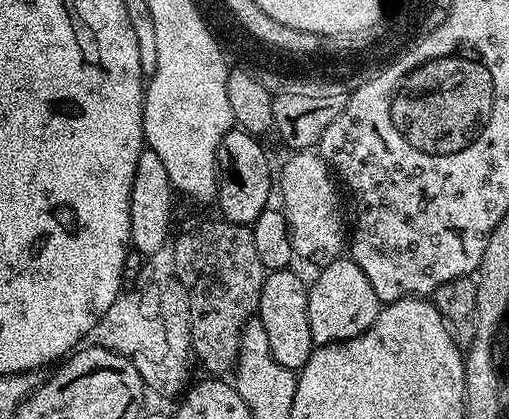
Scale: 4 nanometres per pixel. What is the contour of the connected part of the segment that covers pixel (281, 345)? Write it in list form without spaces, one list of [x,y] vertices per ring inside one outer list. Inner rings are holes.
[[[294,270],[270,272],[260,291],[256,316],[268,334],[268,350],[272,350],[272,358],[276,358],[280,366],[301,370],[316,347],[312,330],[308,330],[307,281],[302,281]]]

